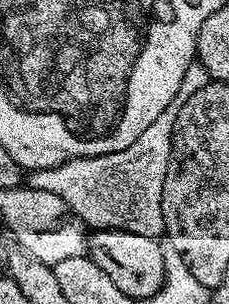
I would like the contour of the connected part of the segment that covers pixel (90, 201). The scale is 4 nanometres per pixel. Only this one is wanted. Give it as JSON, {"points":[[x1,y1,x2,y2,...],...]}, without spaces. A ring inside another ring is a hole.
{"points":[[194,62,187,66,187,74,183,74,183,86,179,86,179,94,171,98,171,106,127,146,127,150,119,150,115,154,99,154,98,156,88,156,87,158,75,158,63,162,54,168,39,168,28,177,28,187,35,190,47,190,51,194,59,194,63,202,83,221,90,229,114,228,115,230,127,230,131,234,143,234,144,236,160,237,165,230,163,222,163,178,167,174,167,162,169,161,169,151,173,141,173,131,175,122,179,118,179,110,187,103,187,98,195,94,195,90,203,90,205,84,210,83,207,70,200,62]]}

